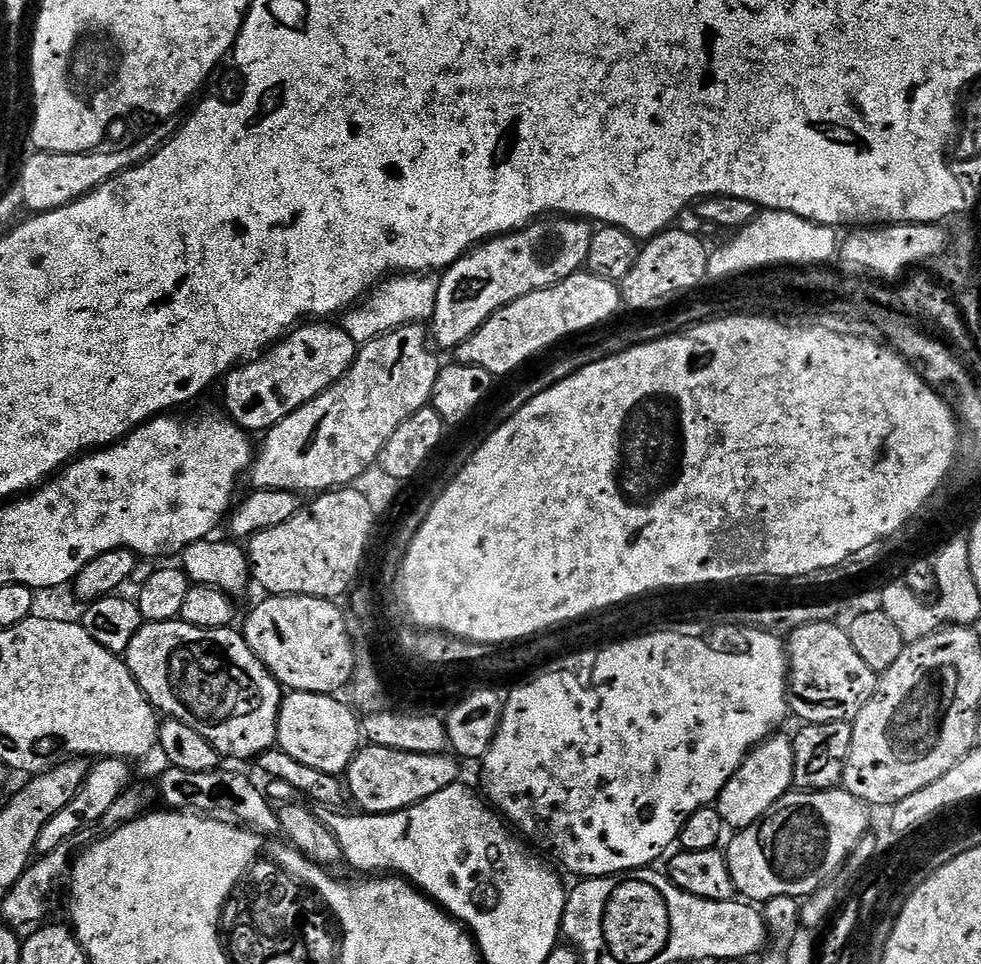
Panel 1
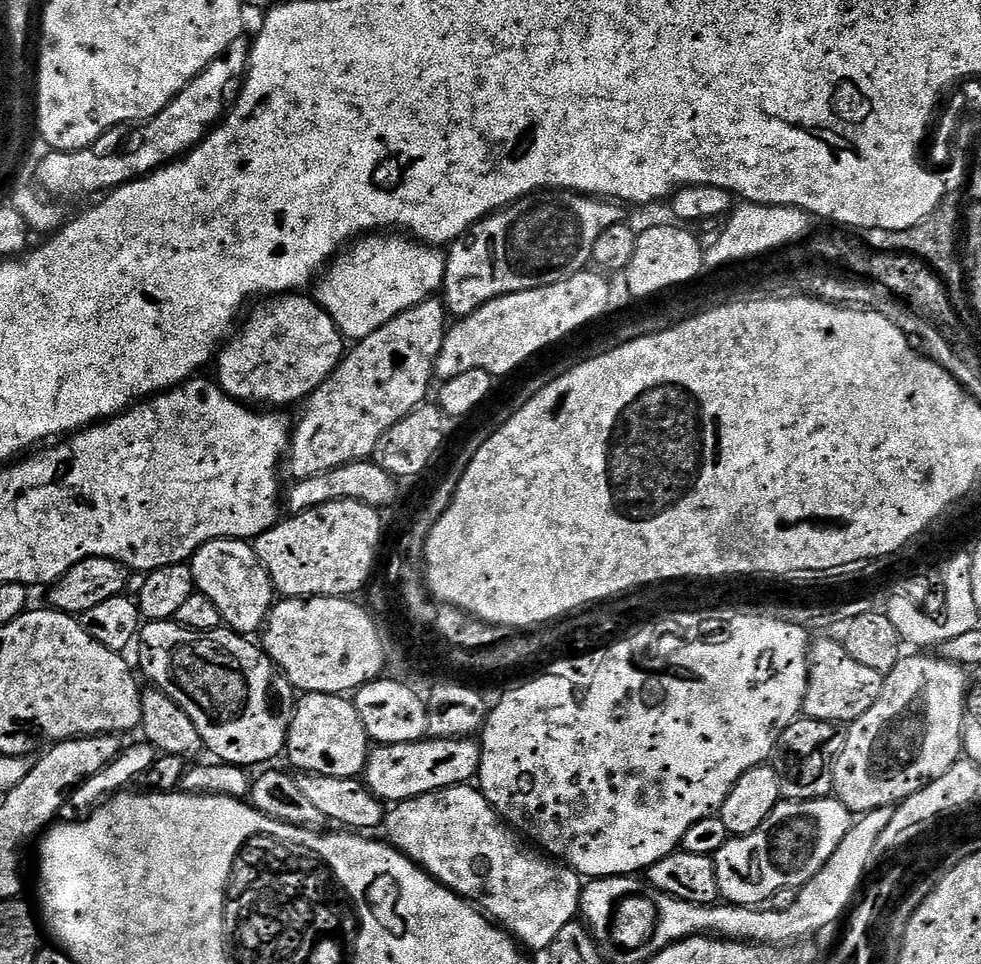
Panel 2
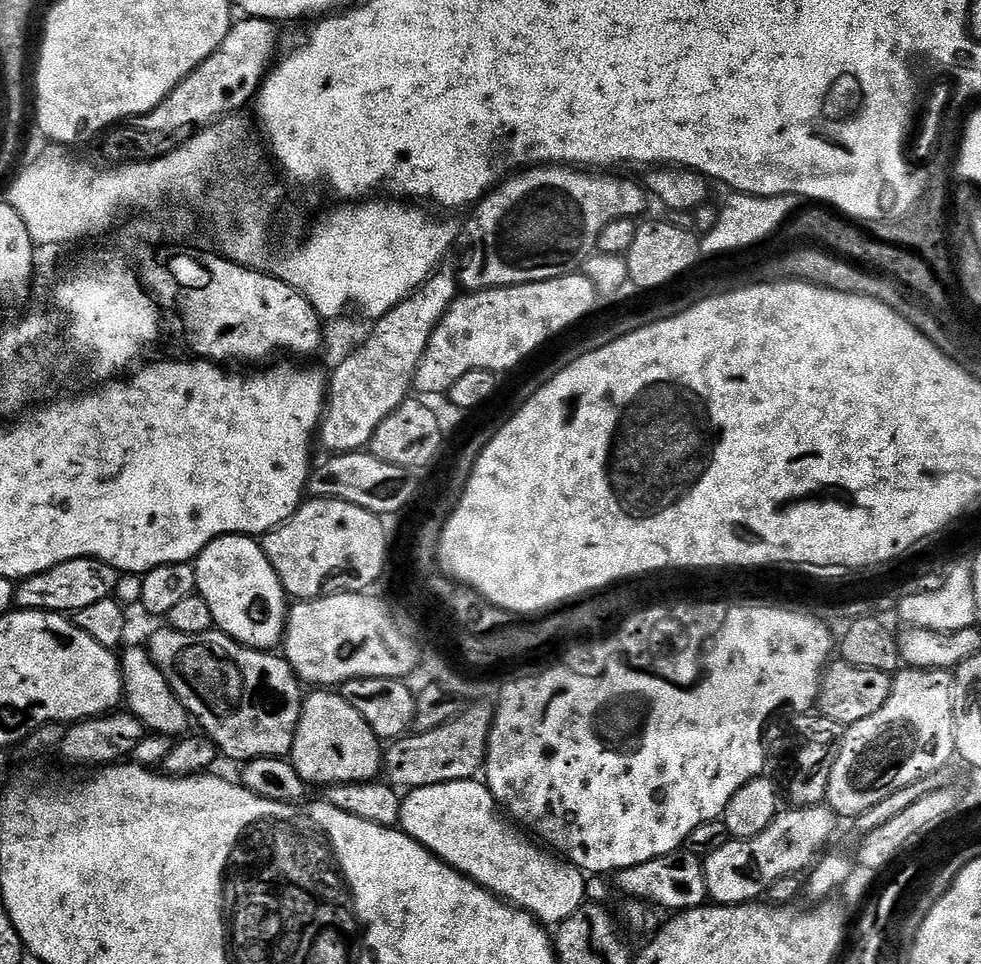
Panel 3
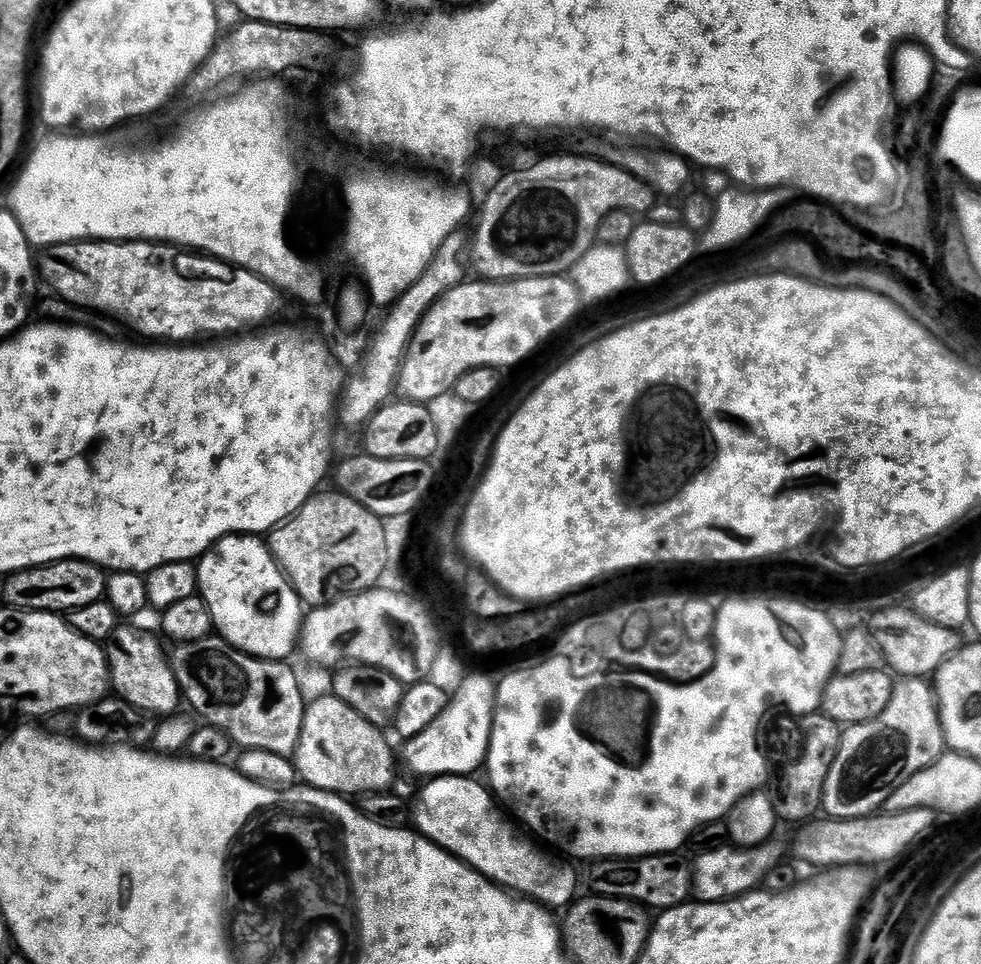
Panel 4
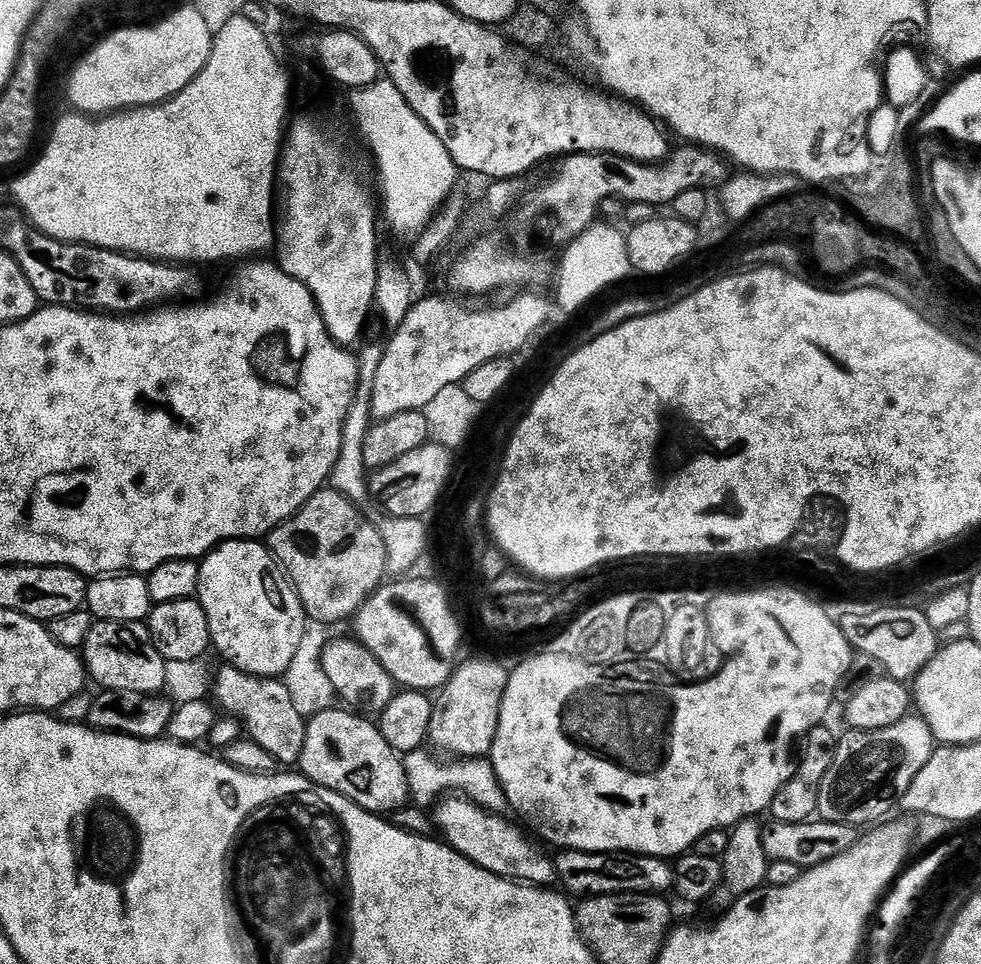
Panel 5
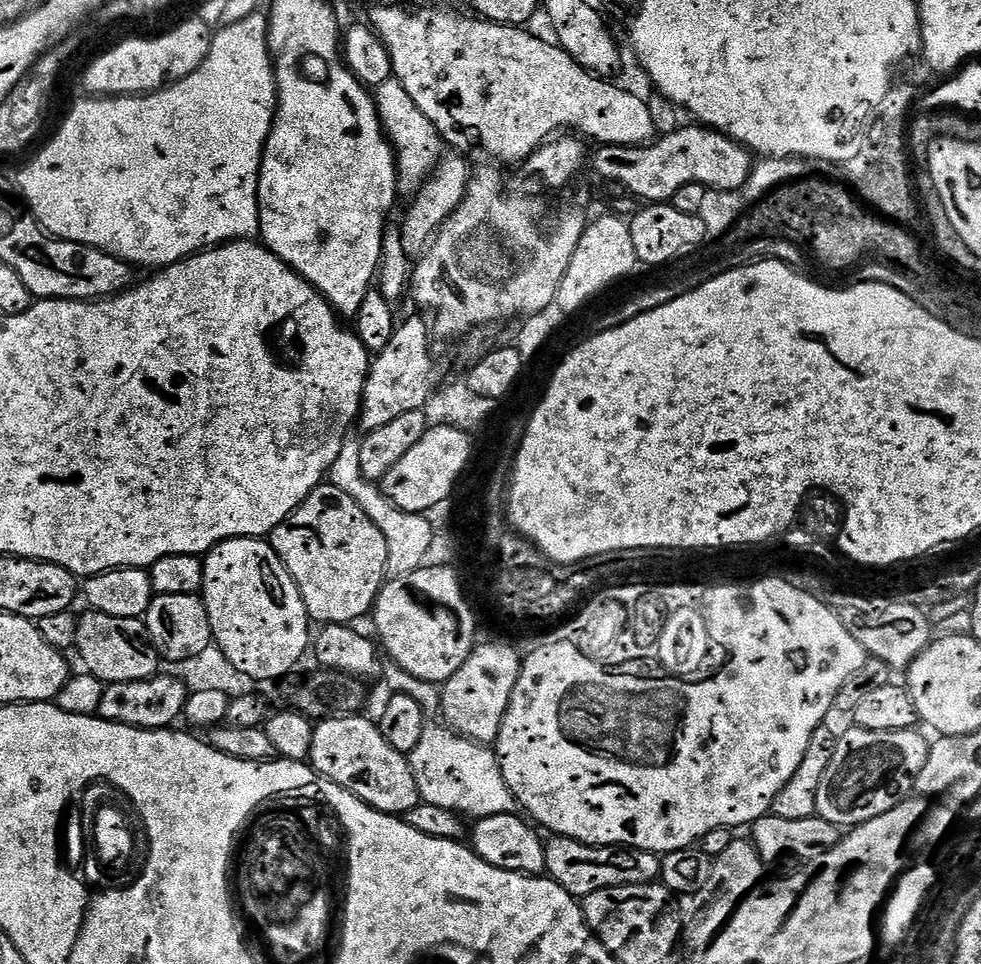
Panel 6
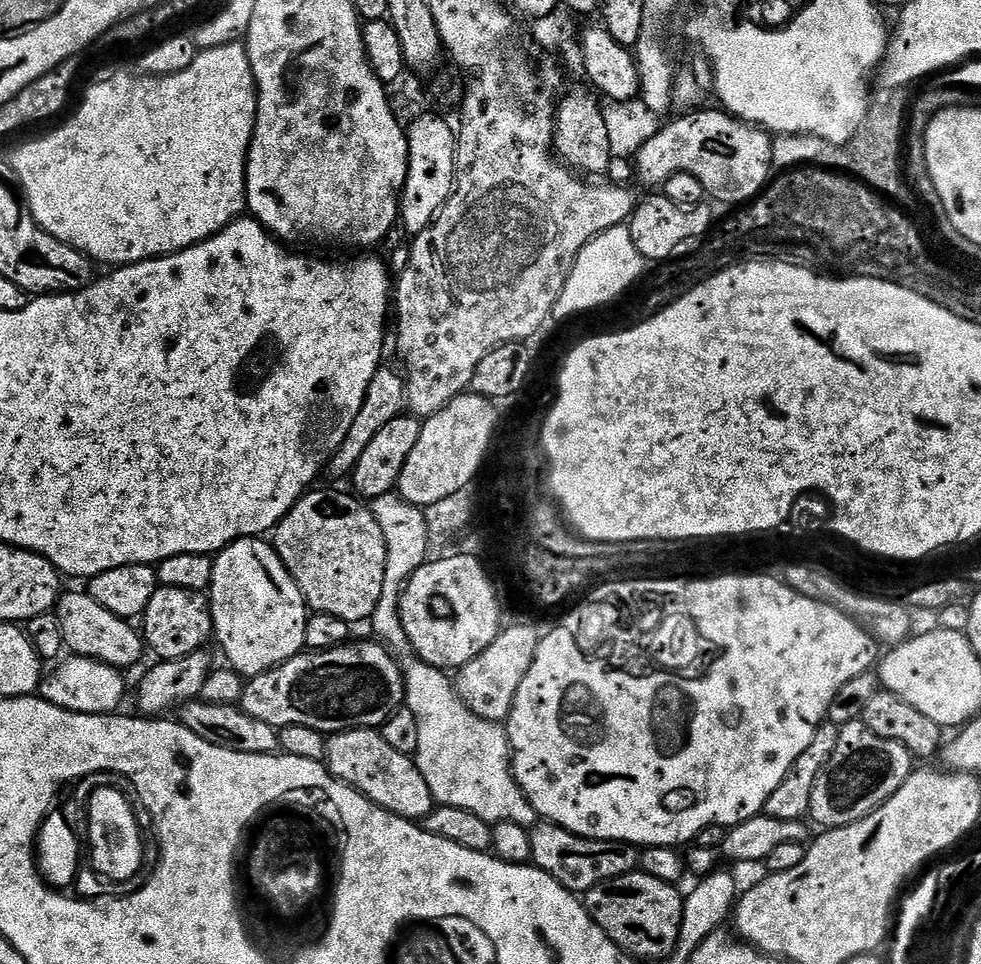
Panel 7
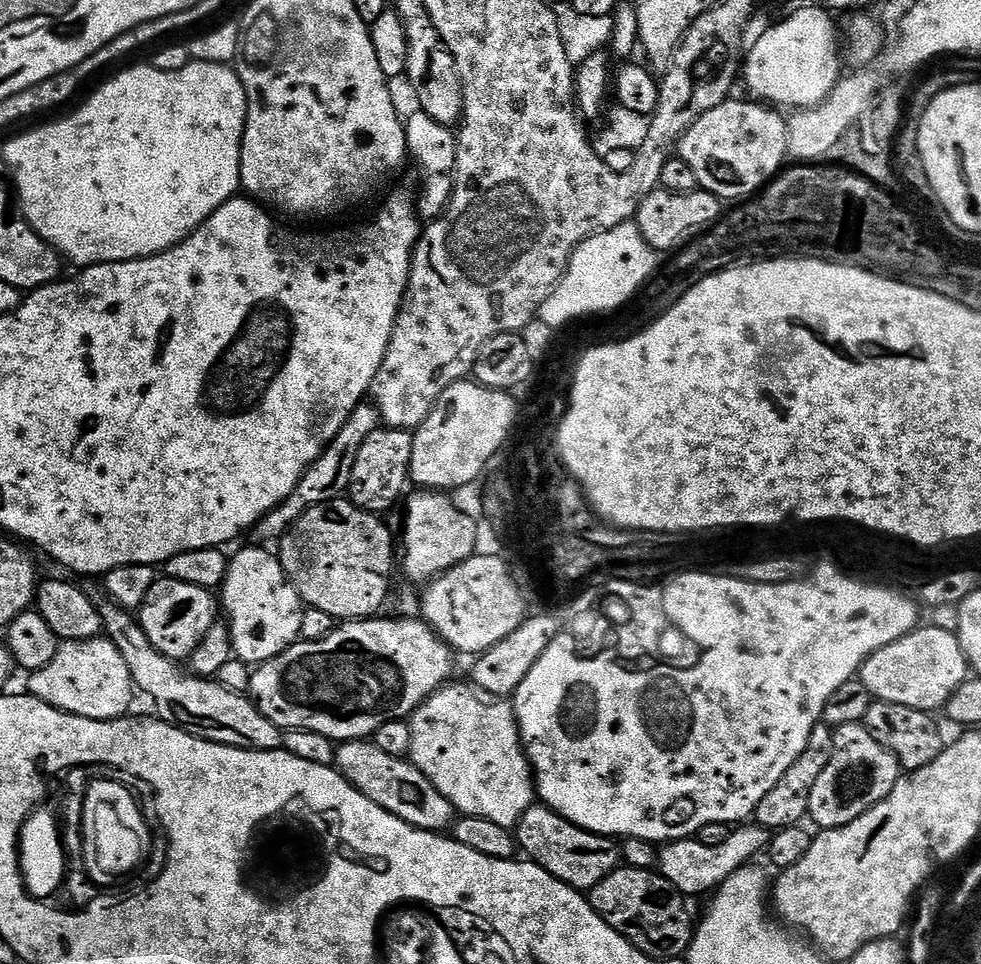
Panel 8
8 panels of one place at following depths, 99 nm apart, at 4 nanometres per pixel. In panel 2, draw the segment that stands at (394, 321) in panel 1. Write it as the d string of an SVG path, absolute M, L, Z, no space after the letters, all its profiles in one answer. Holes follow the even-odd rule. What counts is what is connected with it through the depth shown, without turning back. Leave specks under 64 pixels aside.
M368 234L357 239L331 261L330 267L319 277L320 285L319 280L315 285L314 299L328 311L345 341L364 340L374 334L374 330L386 326L390 318L410 310L410 306L433 299L444 287L447 265L448 257L439 247L421 244L419 240L404 234Z

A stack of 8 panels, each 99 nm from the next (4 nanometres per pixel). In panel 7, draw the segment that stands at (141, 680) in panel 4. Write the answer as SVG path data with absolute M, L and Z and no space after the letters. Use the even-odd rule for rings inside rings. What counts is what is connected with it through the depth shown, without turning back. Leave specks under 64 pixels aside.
M65 591L57 600L54 615L58 626L62 626L64 647L71 655L85 656L112 668L129 670L146 653L146 641L139 631L131 628L132 624L127 619L118 617L100 606L87 591Z

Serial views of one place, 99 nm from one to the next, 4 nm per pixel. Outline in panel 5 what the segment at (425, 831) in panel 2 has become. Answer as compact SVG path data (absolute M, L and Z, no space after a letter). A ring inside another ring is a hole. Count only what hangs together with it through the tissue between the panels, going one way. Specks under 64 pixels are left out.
M448 794L434 805L434 824L449 848L460 852L479 868L490 870L495 876L533 886L552 886L557 883L553 857L543 852L539 843L531 844L503 815L487 812L469 796Z

